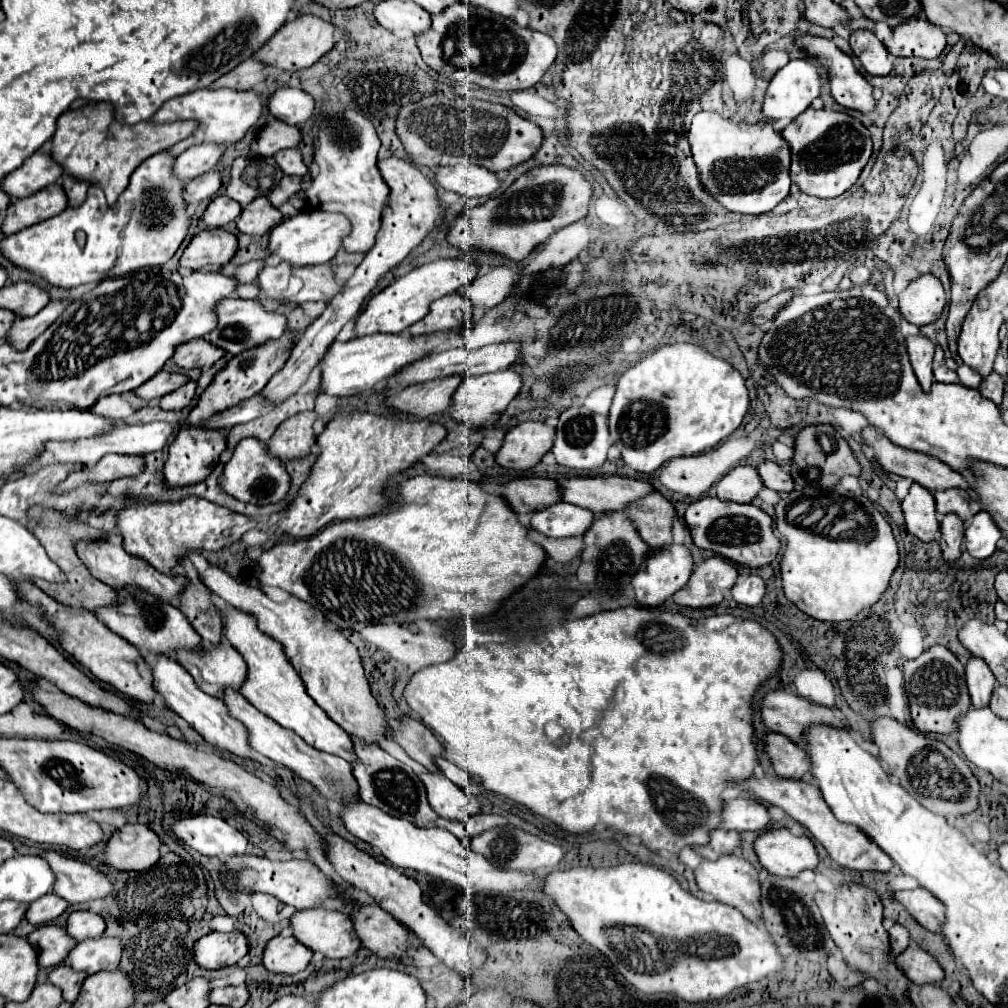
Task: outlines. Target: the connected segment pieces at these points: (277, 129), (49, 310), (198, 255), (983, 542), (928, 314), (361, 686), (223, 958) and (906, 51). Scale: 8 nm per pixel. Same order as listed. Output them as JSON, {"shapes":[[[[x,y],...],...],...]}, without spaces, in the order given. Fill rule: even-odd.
{"shapes":[[[[280,120],[268,122],[258,138],[252,142],[252,152],[260,156],[274,156],[278,150],[284,148],[298,148],[302,142],[302,134],[296,126],[290,126]]],[[[52,300],[44,310],[40,310],[36,316],[30,318],[18,318],[18,324],[14,324],[14,330],[10,330],[10,336],[6,336],[8,342],[14,344],[14,348],[26,348],[32,340],[36,340],[54,320],[62,316],[66,310],[64,300]]],[[[212,228],[212,230],[202,230],[198,232],[188,248],[182,254],[180,266],[188,270],[202,270],[202,268],[220,268],[226,264],[238,250],[238,240],[234,234],[222,230],[222,228]]],[[[980,510],[966,528],[964,544],[970,556],[988,558],[996,550],[996,542],[1000,540],[1002,530],[994,524],[992,516],[986,510]]],[[[922,274],[916,280],[912,280],[902,292],[900,292],[900,314],[916,326],[926,326],[940,318],[946,294],[940,284],[940,280],[932,274]]],[[[210,566],[204,574],[200,574],[200,578],[204,586],[210,588],[210,592],[224,598],[230,606],[256,616],[260,630],[270,634],[284,646],[284,652],[304,680],[308,694],[316,704],[322,706],[330,720],[342,726],[348,734],[358,736],[366,742],[376,742],[376,732],[386,734],[388,724],[384,720],[384,712],[378,708],[376,700],[370,694],[358,650],[340,634],[340,630],[330,628],[326,620],[312,620],[314,608],[310,604],[294,596],[290,596],[284,604],[274,602],[260,588],[238,582],[218,566]]],[[[232,930],[228,934],[210,932],[194,944],[194,960],[202,968],[224,968],[234,966],[240,958],[244,958],[250,950],[246,934]]],[[[912,18],[894,28],[894,38],[884,42],[896,58],[938,58],[946,50],[946,34],[926,18]]]]}

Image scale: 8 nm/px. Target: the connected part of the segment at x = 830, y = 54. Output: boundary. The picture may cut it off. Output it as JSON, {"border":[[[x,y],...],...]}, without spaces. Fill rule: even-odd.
{"border":[[[798,38],[798,44],[810,54],[816,54],[818,62],[830,74],[830,92],[832,98],[848,108],[862,114],[876,110],[876,100],[872,96],[872,84],[856,70],[852,58],[844,54],[834,42],[826,38]]]}

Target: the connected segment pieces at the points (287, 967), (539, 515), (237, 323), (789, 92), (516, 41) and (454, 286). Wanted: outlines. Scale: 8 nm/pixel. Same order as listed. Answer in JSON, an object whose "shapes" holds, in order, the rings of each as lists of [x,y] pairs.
{"shapes":[[[[278,934],[266,944],[264,966],[278,974],[302,972],[312,960],[312,950],[302,946],[294,936]]],[[[556,502],[532,514],[532,528],[550,538],[568,538],[582,536],[592,520],[594,514],[590,510],[566,502]]],[[[226,298],[218,304],[218,326],[210,336],[206,336],[212,344],[224,348],[230,354],[242,354],[246,350],[258,348],[268,340],[276,340],[288,332],[288,320],[278,310],[266,310],[258,300],[242,300],[242,298]]],[[[790,60],[784,68],[780,68],[770,86],[768,86],[768,92],[766,92],[766,98],[764,98],[764,106],[762,106],[762,112],[768,120],[794,120],[798,114],[802,114],[814,98],[820,96],[822,92],[822,84],[824,84],[824,76],[820,74],[820,70],[808,62],[808,60]]],[[[452,4],[442,16],[432,16],[430,32],[418,36],[424,62],[440,76],[474,82],[488,90],[520,92],[532,88],[556,60],[556,42],[542,32],[520,28],[510,18],[470,4]]],[[[446,258],[418,266],[370,298],[368,306],[356,320],[356,332],[358,336],[366,336],[374,332],[400,334],[402,330],[410,328],[414,322],[422,320],[428,314],[428,306],[434,300],[458,292],[462,286],[470,284],[476,276],[478,276],[478,264],[474,258]]]]}

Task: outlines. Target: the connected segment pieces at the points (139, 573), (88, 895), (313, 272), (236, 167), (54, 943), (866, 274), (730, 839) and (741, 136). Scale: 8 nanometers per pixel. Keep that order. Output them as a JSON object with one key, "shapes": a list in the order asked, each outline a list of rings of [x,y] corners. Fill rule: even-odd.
{"shapes":[[[[112,532],[112,536],[106,534],[100,540],[78,540],[76,554],[94,578],[98,578],[100,582],[104,582],[112,588],[118,588],[118,584],[138,584],[140,588],[146,588],[146,592],[154,592],[154,596],[158,596],[166,602],[172,602],[174,596],[178,596],[178,588],[182,588],[182,584],[186,584],[184,576],[164,574],[164,572],[156,570],[154,566],[150,566],[146,560],[128,554],[122,548],[122,536],[118,532]]],[[[42,852],[42,856],[46,856],[50,868],[54,868],[54,874],[58,876],[54,892],[70,904],[106,898],[110,892],[114,892],[114,882],[90,864],[58,852]]],[[[280,262],[278,266],[266,266],[260,276],[260,296],[262,304],[266,308],[278,308],[282,302],[324,302],[328,304],[340,290],[342,286],[336,280],[336,274],[330,264],[318,264],[318,266],[292,266],[288,262]],[[272,302],[272,304],[270,304]]],[[[236,158],[234,164],[232,164],[232,174],[230,174],[230,184],[226,186],[226,194],[230,198],[234,198],[236,202],[240,202],[242,206],[250,204],[254,198],[260,196],[260,192],[256,188],[252,188],[250,184],[244,182],[242,174],[244,174],[244,168],[250,164],[250,160],[244,160],[244,158]]],[[[48,924],[36,928],[32,934],[28,934],[30,944],[38,948],[38,964],[42,968],[54,968],[66,960],[70,950],[76,946],[76,940],[68,936],[64,926]]],[[[858,266],[850,272],[850,280],[854,286],[866,286],[870,282],[870,278],[872,278],[872,272],[866,266]]],[[[718,828],[718,830],[710,832],[710,844],[706,844],[704,848],[694,848],[694,850],[700,854],[704,852],[704,856],[708,860],[716,860],[720,854],[736,852],[736,848],[740,848],[740,834]]],[[[698,112],[690,126],[690,148],[692,158],[698,166],[700,180],[704,188],[730,212],[740,214],[766,214],[778,206],[790,192],[790,144],[782,138],[778,130],[772,128],[772,122],[740,124],[730,118],[724,118],[716,112]]]]}

